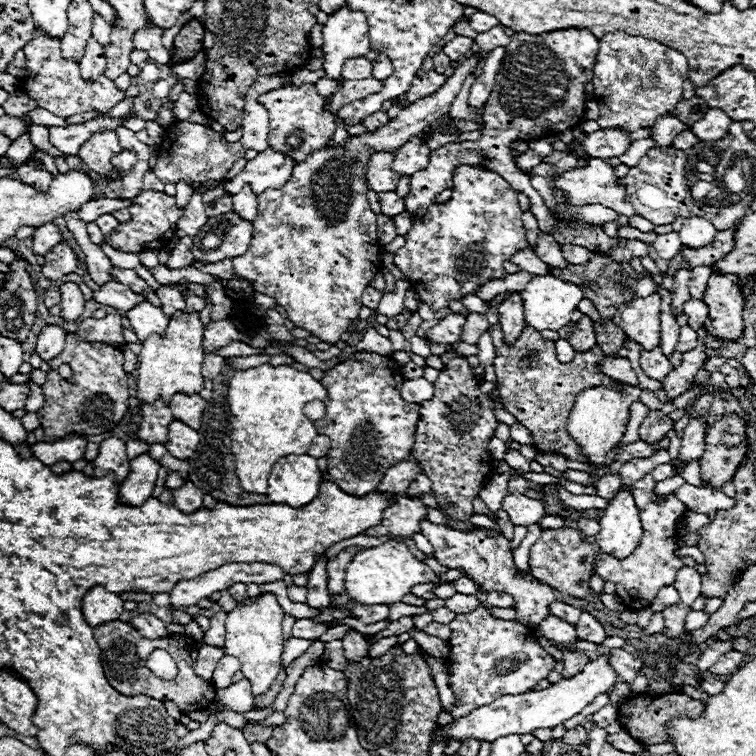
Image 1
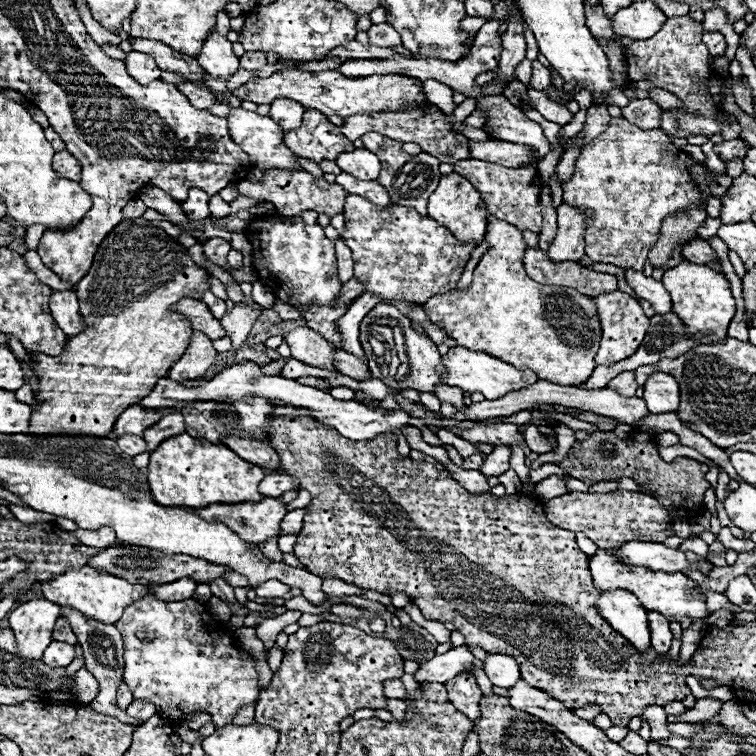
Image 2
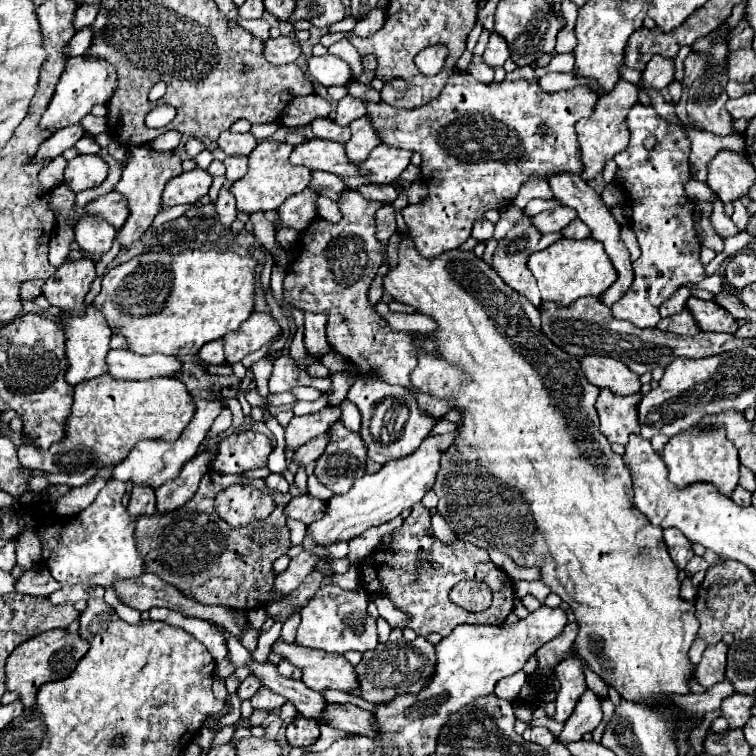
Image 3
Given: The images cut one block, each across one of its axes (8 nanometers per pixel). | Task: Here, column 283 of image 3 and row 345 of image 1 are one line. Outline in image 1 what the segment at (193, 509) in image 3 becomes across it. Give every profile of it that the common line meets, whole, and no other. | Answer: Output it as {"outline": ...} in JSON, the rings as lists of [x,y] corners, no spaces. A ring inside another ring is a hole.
{"outline":[[[500,324],[492,326],[488,334],[492,336],[492,344],[496,348],[494,372],[498,376],[502,404],[524,428],[532,432],[532,438],[536,444],[534,448],[538,452],[554,452],[566,458],[576,458],[580,462],[582,460],[586,462],[588,458],[580,452],[580,446],[570,438],[566,424],[568,424],[568,416],[574,406],[574,400],[582,390],[588,390],[592,386],[614,384],[614,380],[604,372],[600,372],[598,368],[598,364],[604,360],[600,346],[592,346],[592,350],[588,352],[576,352],[572,362],[562,364],[556,358],[554,342],[544,340],[540,330],[534,330],[532,326],[526,326],[520,338],[512,346],[504,342]]]}

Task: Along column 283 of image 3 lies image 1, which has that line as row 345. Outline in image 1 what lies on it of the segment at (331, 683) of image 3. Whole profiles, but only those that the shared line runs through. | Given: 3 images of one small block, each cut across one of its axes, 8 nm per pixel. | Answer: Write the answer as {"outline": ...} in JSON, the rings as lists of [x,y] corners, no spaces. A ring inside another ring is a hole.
{"outline":[[[658,294],[634,298],[618,308],[612,322],[644,350],[652,350],[660,344],[660,302]]]}

